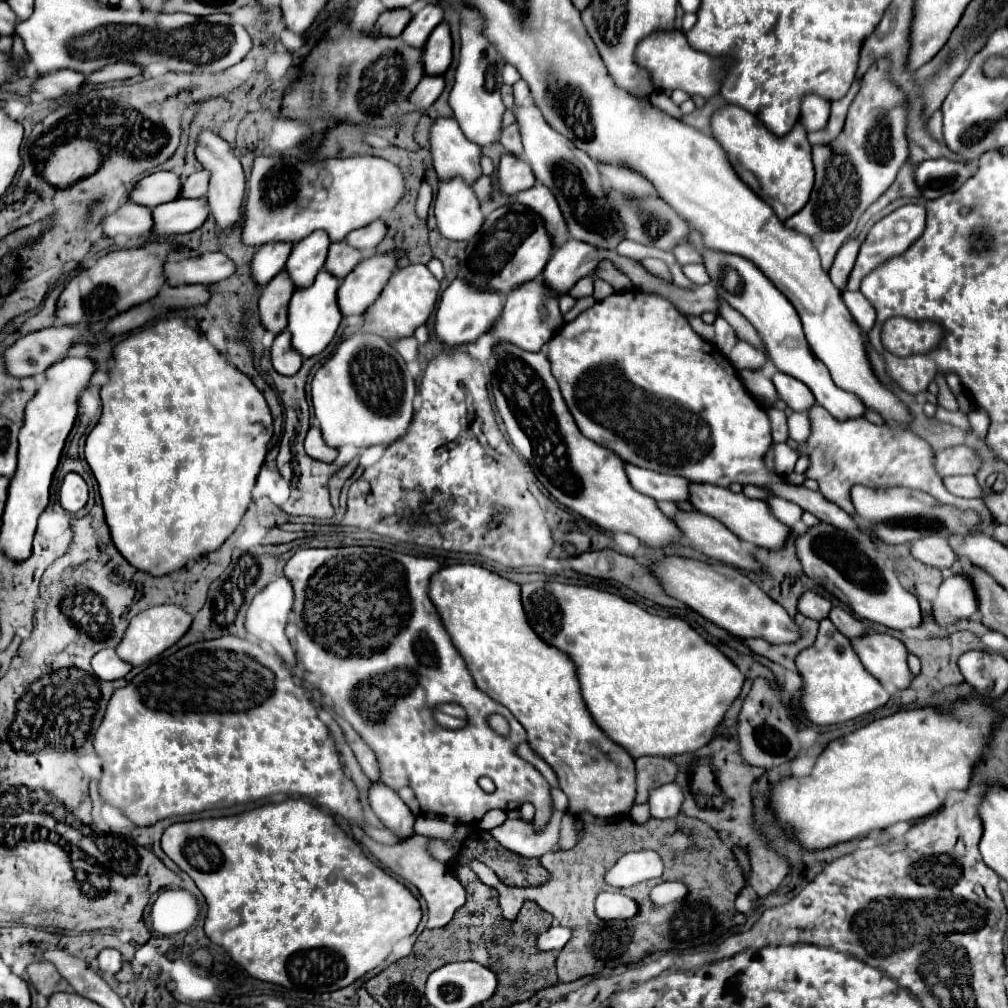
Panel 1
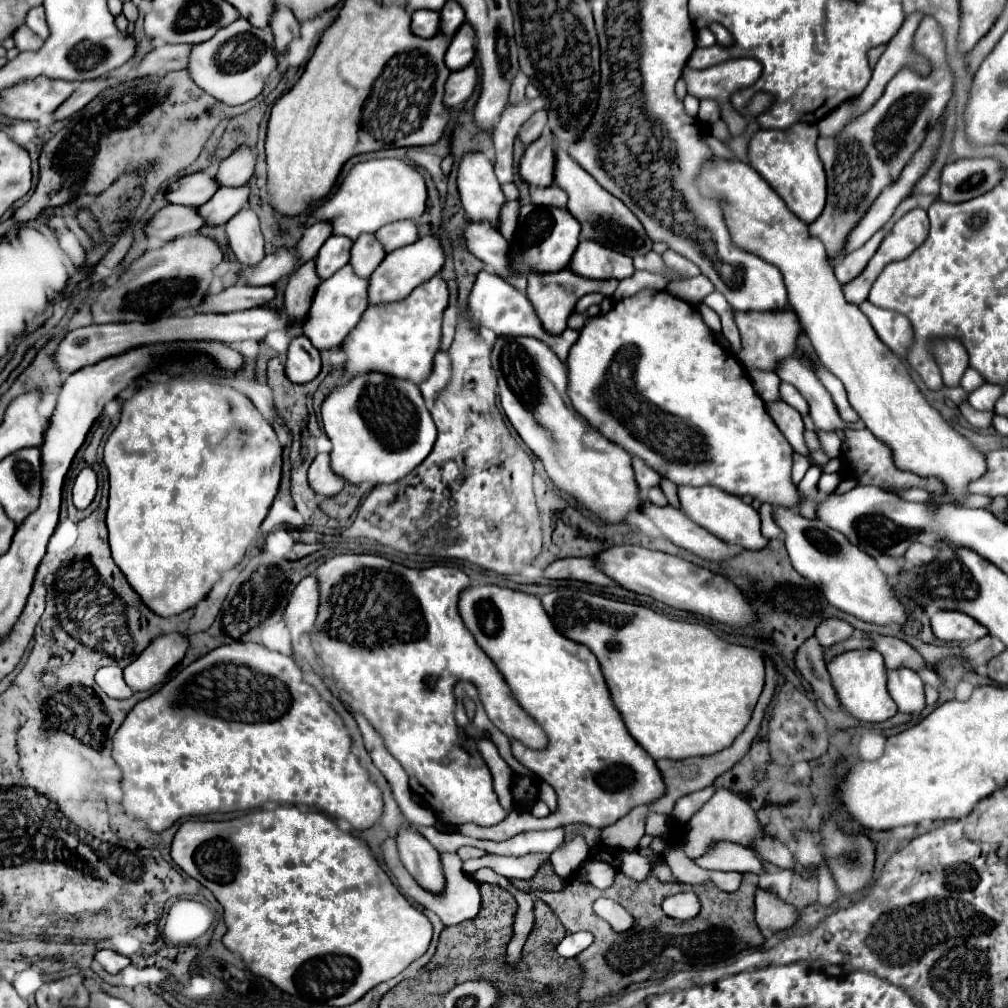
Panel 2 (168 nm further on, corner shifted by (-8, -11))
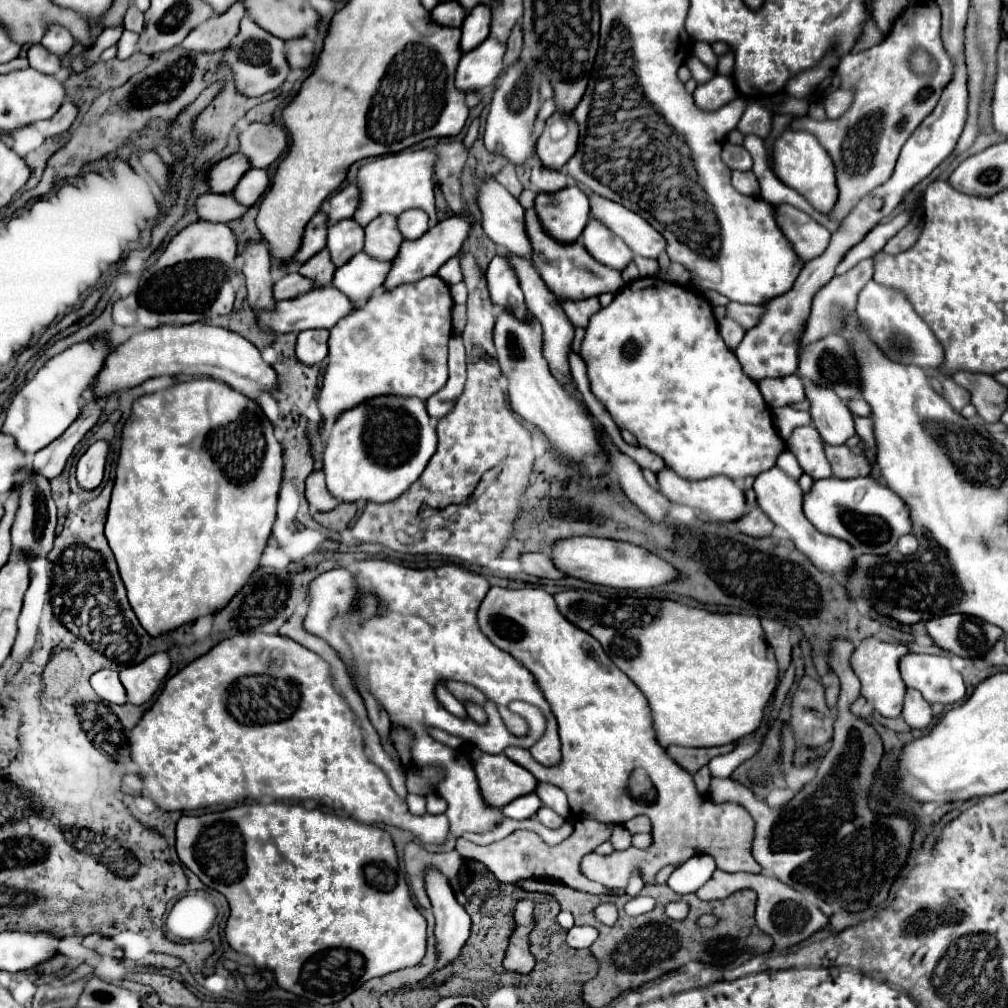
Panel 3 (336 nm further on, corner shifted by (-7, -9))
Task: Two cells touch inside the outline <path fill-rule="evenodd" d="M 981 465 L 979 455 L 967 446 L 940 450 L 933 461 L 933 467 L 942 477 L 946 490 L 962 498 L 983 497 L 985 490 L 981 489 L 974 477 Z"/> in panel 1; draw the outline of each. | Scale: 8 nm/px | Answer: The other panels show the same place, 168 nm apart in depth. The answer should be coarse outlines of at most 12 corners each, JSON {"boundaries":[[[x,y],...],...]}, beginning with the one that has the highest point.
{"boundaries":[[[971,448],[940,450],[933,467],[940,477],[975,475],[982,461]],[[973,475],[942,477],[948,492],[962,498],[985,493]]]}

